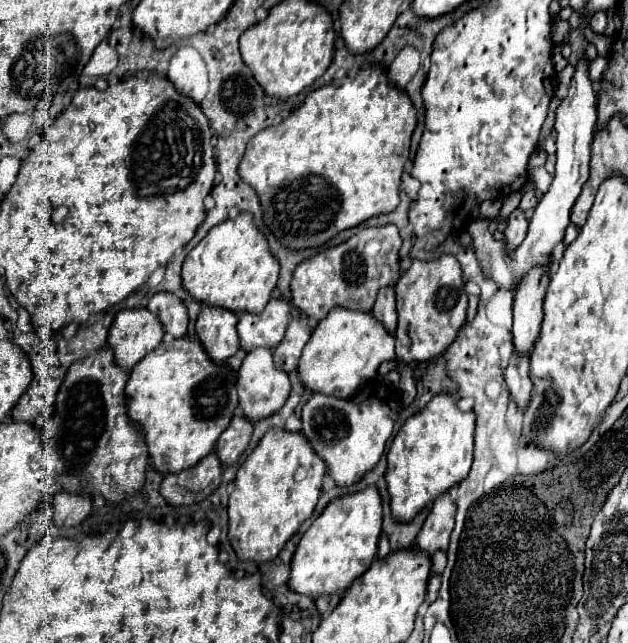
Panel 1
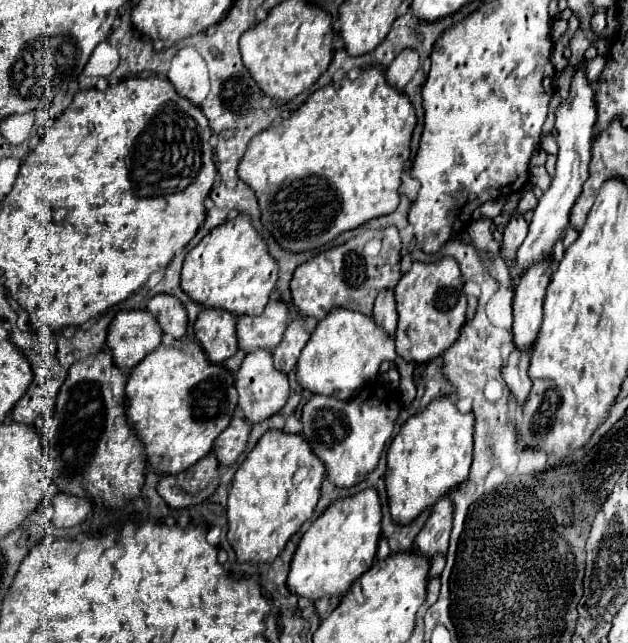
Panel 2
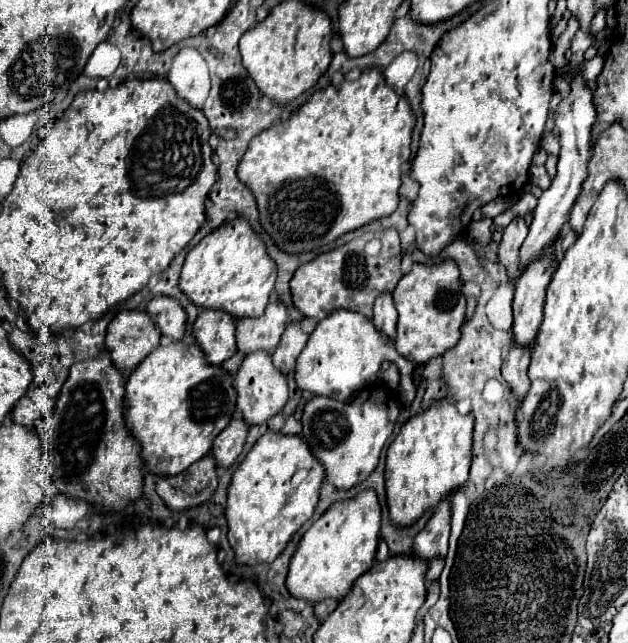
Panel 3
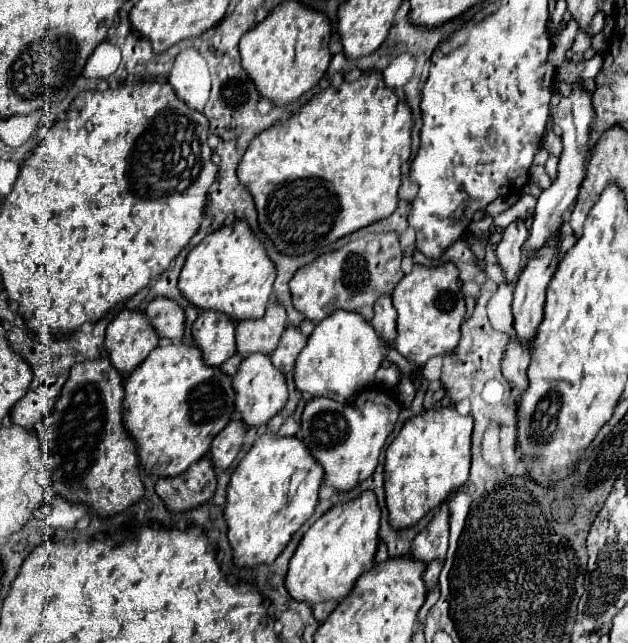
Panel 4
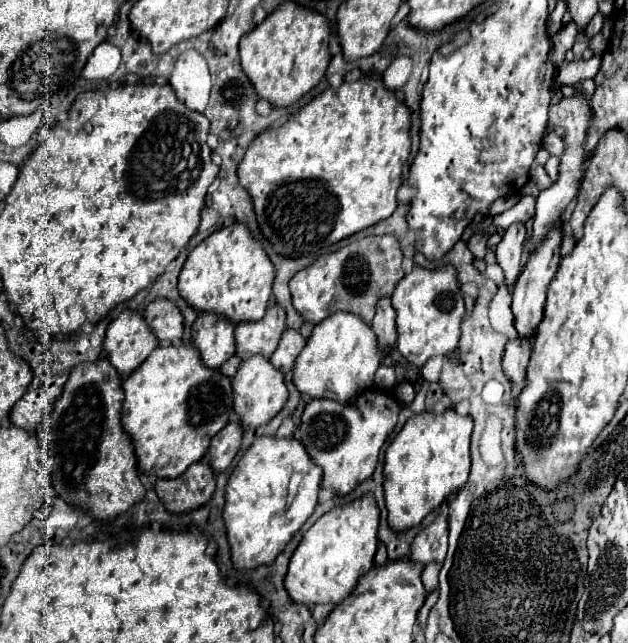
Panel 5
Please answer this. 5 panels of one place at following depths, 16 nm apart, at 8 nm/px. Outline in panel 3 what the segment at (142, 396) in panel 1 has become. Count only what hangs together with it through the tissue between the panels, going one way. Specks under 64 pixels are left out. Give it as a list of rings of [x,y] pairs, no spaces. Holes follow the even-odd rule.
[[[170,342],[166,346],[162,344],[132,370],[126,382],[124,416],[128,428],[140,440],[140,444],[144,444],[144,464],[148,472],[158,476],[176,476],[212,450],[214,436],[218,436],[230,424],[236,410],[236,390],[232,380],[234,376],[222,366],[208,364],[204,352],[196,342]]]

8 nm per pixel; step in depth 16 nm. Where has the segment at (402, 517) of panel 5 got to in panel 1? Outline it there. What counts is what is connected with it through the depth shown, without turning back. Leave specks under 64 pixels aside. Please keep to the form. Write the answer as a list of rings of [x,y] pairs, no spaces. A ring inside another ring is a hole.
[[[446,390],[438,392],[426,404],[426,408],[404,422],[388,450],[386,468],[394,518],[402,522],[412,520],[424,506],[432,504],[438,494],[446,492],[452,484],[458,484],[468,476],[474,452],[474,424],[474,412],[462,412],[458,408],[456,392]]]

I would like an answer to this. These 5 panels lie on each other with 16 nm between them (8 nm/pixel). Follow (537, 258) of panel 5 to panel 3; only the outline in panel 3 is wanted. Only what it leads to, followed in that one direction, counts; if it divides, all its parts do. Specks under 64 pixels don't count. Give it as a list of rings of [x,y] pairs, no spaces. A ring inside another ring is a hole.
[[[546,252],[542,260],[536,260],[534,264],[530,264],[526,268],[526,272],[522,272],[522,276],[516,280],[514,286],[514,342],[520,344],[520,348],[530,348],[530,344],[536,340],[536,334],[540,330],[542,324],[542,306],[544,306],[544,296],[546,296],[546,288],[550,284],[554,272],[554,252]]]

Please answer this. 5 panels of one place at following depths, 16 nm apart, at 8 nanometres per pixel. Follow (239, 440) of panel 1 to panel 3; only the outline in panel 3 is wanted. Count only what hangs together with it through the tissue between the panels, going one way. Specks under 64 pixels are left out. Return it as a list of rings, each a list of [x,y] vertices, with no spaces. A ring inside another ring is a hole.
[[[234,418],[226,430],[222,430],[216,436],[216,442],[212,444],[212,454],[218,460],[218,466],[232,466],[238,454],[244,450],[246,436],[250,428],[244,424],[244,420]]]

